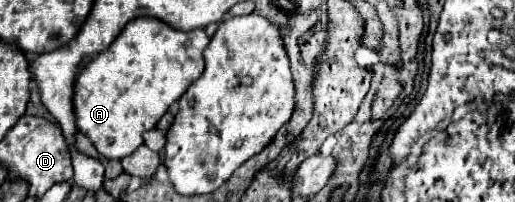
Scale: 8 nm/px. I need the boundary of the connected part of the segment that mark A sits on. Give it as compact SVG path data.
M139 17L135 21L129 21L123 33L119 33L119 37L111 43L111 47L99 53L87 67L83 67L75 81L73 103L79 131L85 133L97 147L97 151L107 159L123 159L131 155L139 145L143 145L143 133L153 129L169 111L169 107L179 101L187 87L201 77L205 69L203 51L207 49L207 45L209 37L203 29L183 33L155 17Z

